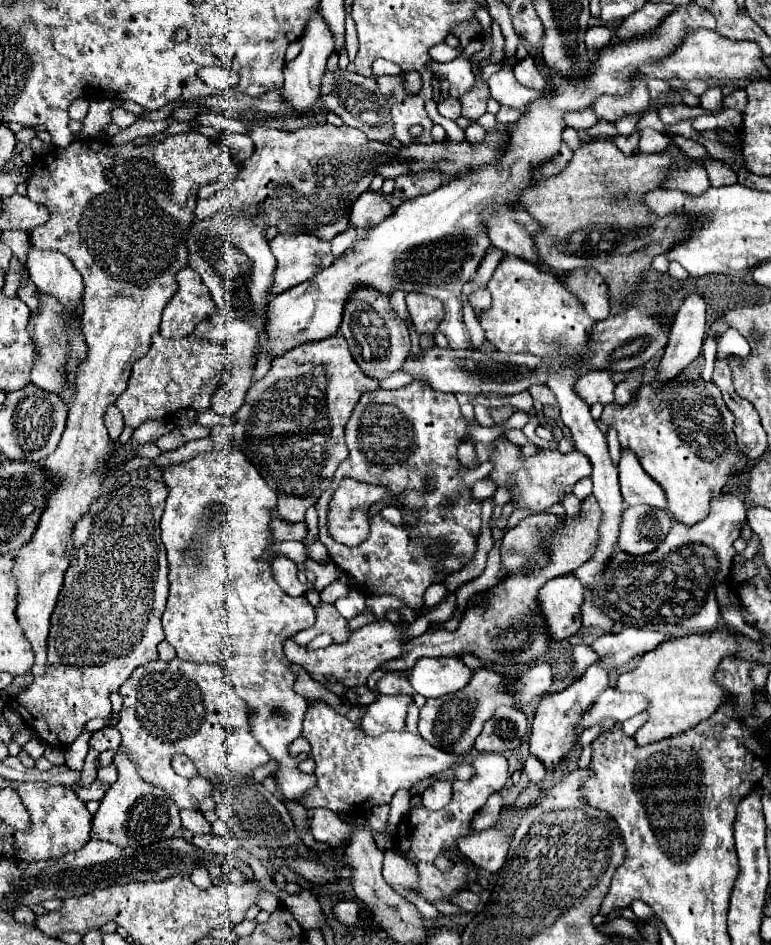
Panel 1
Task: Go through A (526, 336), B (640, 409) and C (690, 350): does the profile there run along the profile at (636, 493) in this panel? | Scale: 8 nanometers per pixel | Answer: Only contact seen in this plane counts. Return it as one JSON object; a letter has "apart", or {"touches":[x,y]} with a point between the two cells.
{"A":{"touches":[619,487]},"B":{"touches":[649,475]},"C":"apart"}

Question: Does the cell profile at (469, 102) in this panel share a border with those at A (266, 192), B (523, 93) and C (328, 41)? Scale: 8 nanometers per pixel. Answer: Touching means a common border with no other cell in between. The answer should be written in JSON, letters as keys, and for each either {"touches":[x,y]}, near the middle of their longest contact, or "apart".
{"A":"apart","B":{"touches":[488,88]},"C":"apart"}

